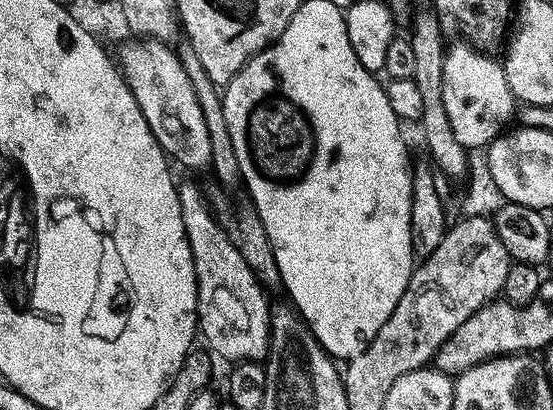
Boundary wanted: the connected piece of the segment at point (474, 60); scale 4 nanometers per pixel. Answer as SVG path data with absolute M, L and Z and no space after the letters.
M470 44L450 46L444 60L444 108L456 140L467 148L490 145L516 114L516 99L512 88L508 88L506 67L489 53L475 49Z

